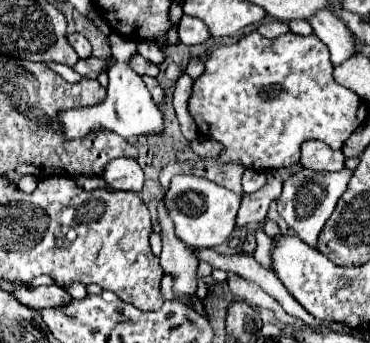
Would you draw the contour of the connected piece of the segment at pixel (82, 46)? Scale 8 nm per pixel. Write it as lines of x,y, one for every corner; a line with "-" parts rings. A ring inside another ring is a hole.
72,33
72,35
68,35
68,41
70,41
72,49
78,53
80,59
88,59
88,57
92,57
92,47
90,47
90,43
88,43
88,39
86,39
84,35
80,35
80,33

